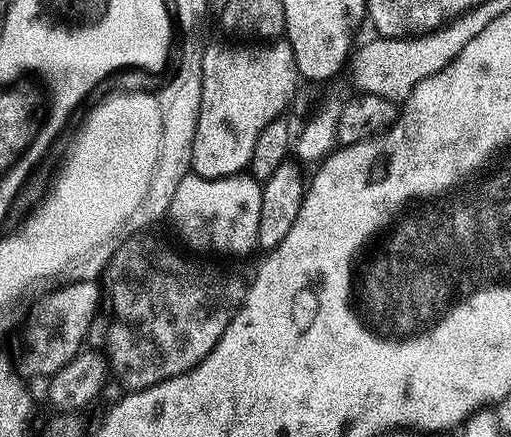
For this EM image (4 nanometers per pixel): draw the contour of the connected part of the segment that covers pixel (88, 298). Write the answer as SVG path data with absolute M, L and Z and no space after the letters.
M94 280L71 282L40 296L30 306L28 343L22 356L23 370L39 379L61 371L61 367L68 365L84 348L89 323L93 323L100 309L101 289Z

